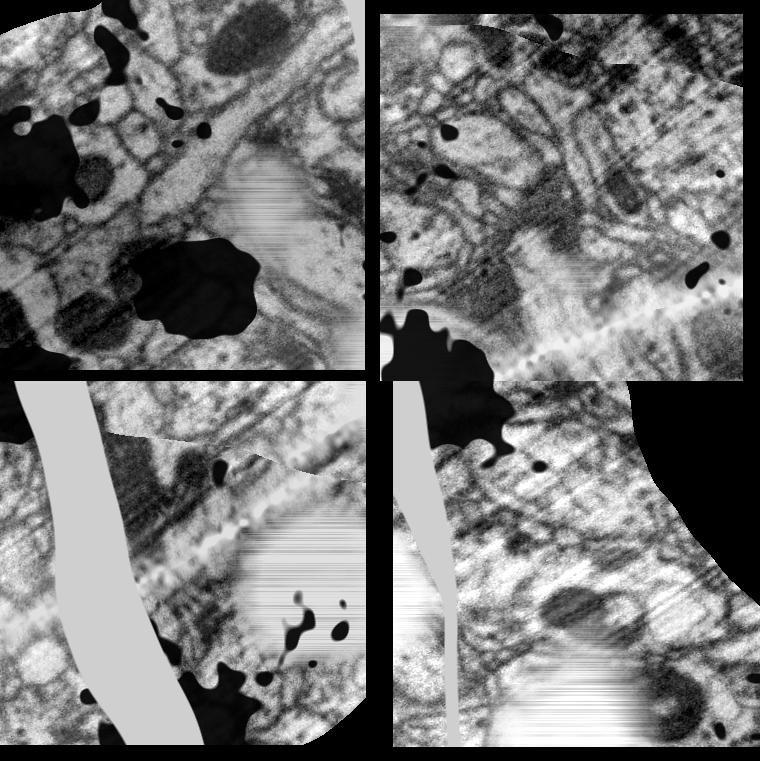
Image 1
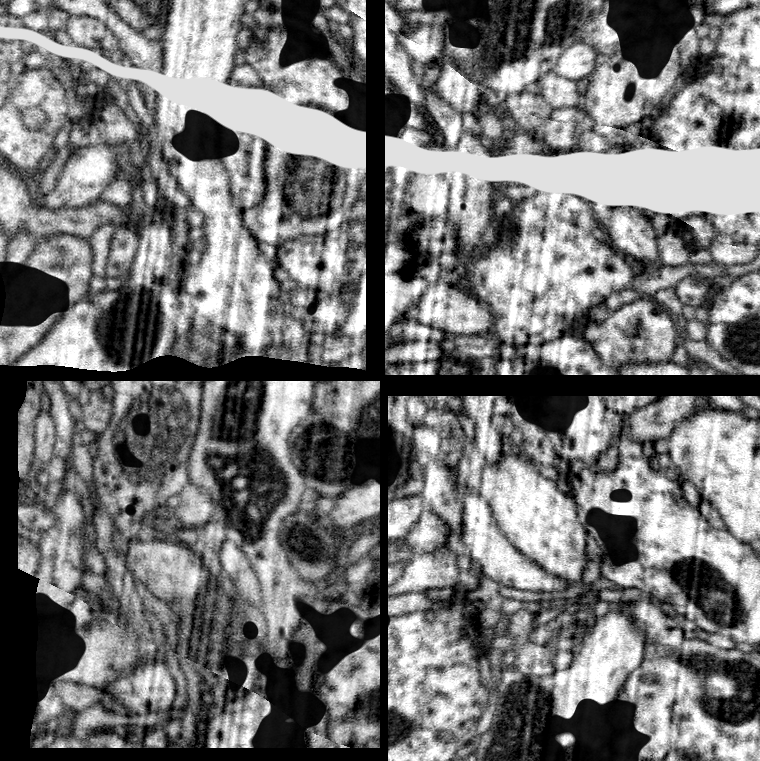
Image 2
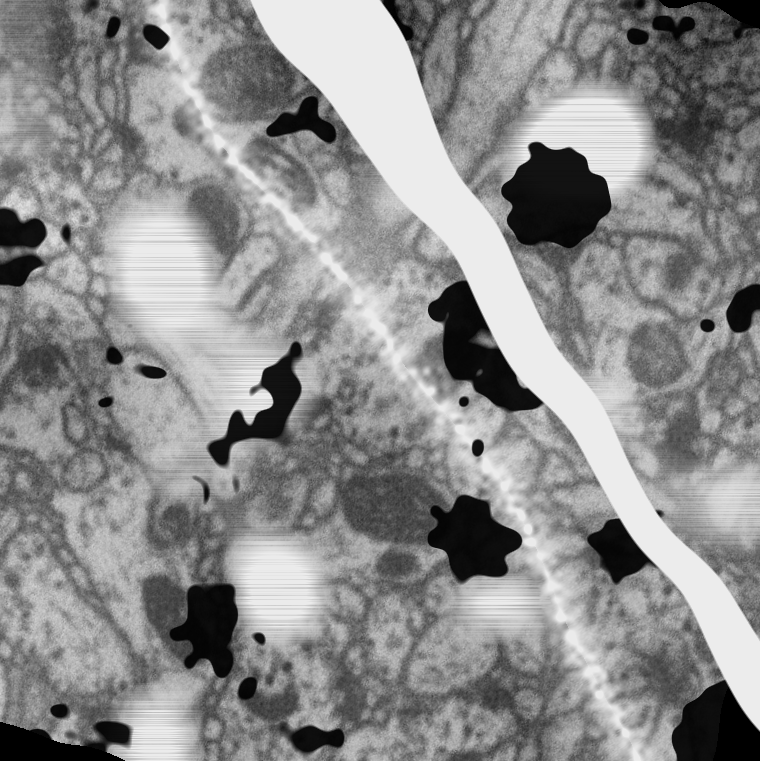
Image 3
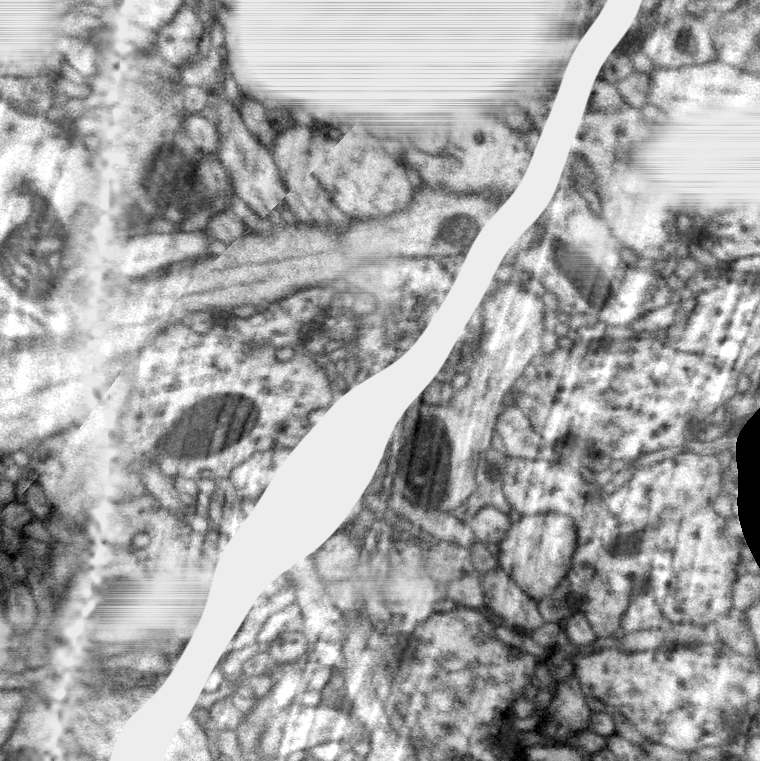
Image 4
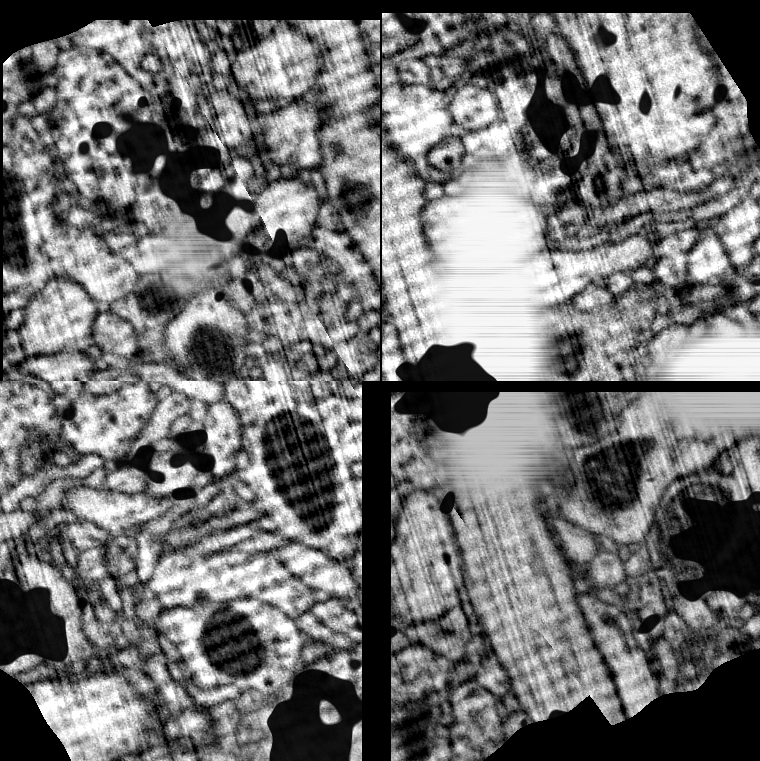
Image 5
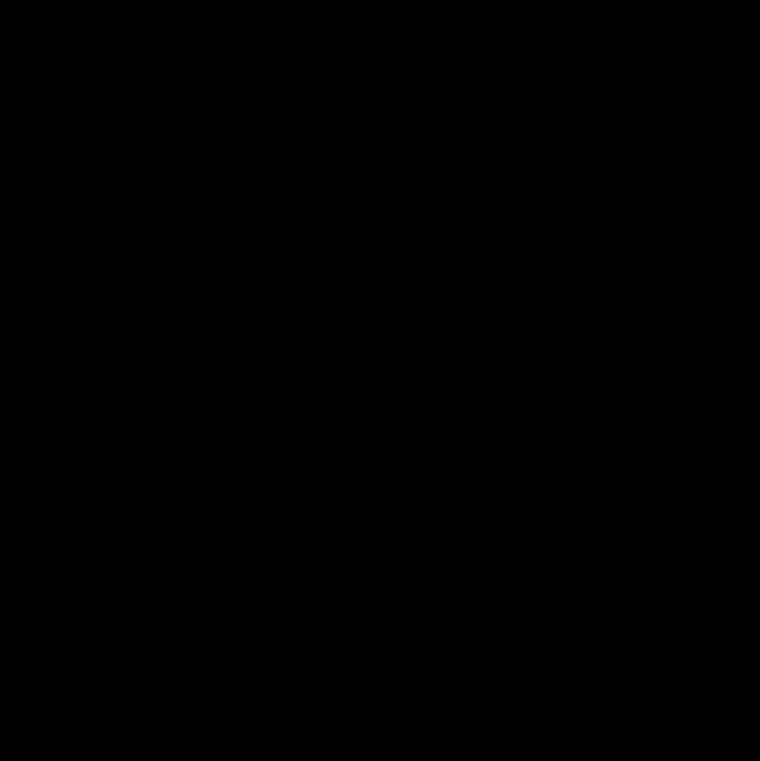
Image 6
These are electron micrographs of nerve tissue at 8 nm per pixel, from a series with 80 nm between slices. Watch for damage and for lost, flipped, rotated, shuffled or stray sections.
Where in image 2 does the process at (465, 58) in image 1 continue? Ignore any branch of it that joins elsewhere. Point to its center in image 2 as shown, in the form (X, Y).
(194, 507)

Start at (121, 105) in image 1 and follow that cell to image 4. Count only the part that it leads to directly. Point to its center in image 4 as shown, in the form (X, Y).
(152, 7)

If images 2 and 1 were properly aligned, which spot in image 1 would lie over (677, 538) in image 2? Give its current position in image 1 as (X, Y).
(530, 574)

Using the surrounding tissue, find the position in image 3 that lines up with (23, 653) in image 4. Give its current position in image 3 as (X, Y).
(736, 204)

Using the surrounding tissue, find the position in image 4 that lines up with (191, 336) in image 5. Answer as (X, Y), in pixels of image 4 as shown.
(447, 468)

